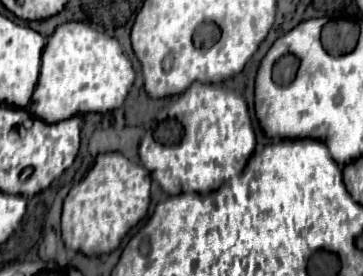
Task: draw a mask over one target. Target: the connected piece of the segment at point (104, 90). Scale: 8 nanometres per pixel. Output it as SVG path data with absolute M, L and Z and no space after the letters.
M80 21L62 23L48 39L42 53L40 77L30 111L46 123L58 123L60 119L84 113L106 113L124 103L134 77L132 63L114 37L106 37Z

